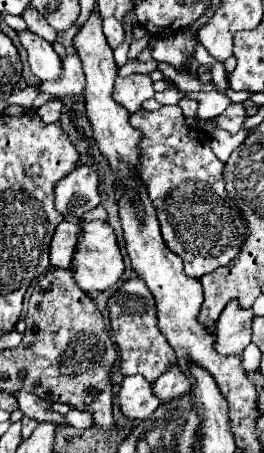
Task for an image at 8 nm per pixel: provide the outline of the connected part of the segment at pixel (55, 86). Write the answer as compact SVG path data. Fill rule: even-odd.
M69 55L63 61L63 73L59 79L41 83L41 91L49 93L53 97L79 95L79 93L83 93L83 89L85 89L85 75L81 69L81 61L75 55Z

